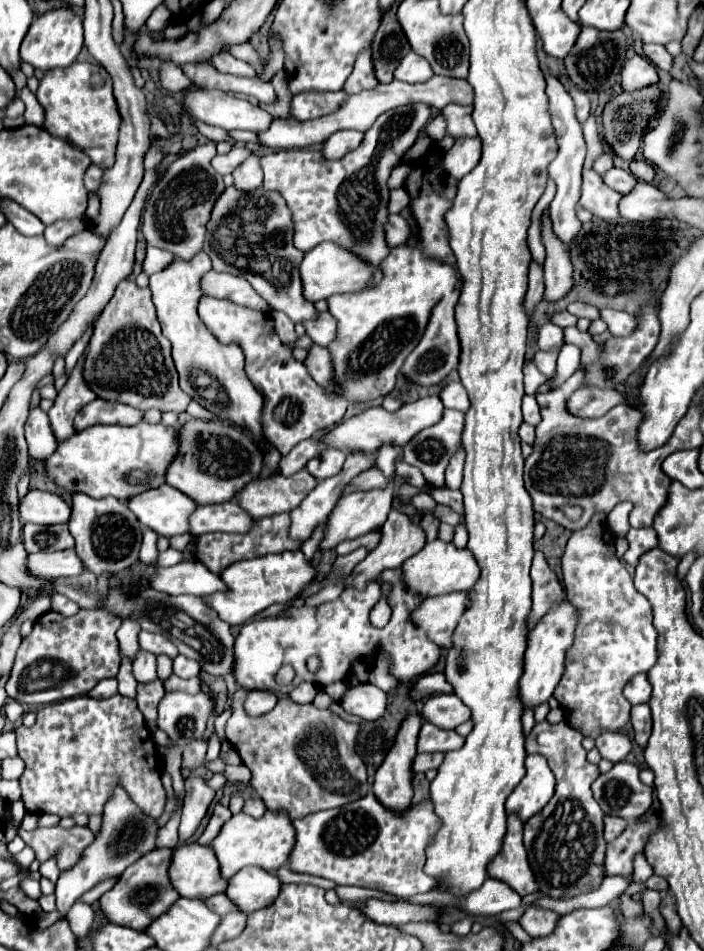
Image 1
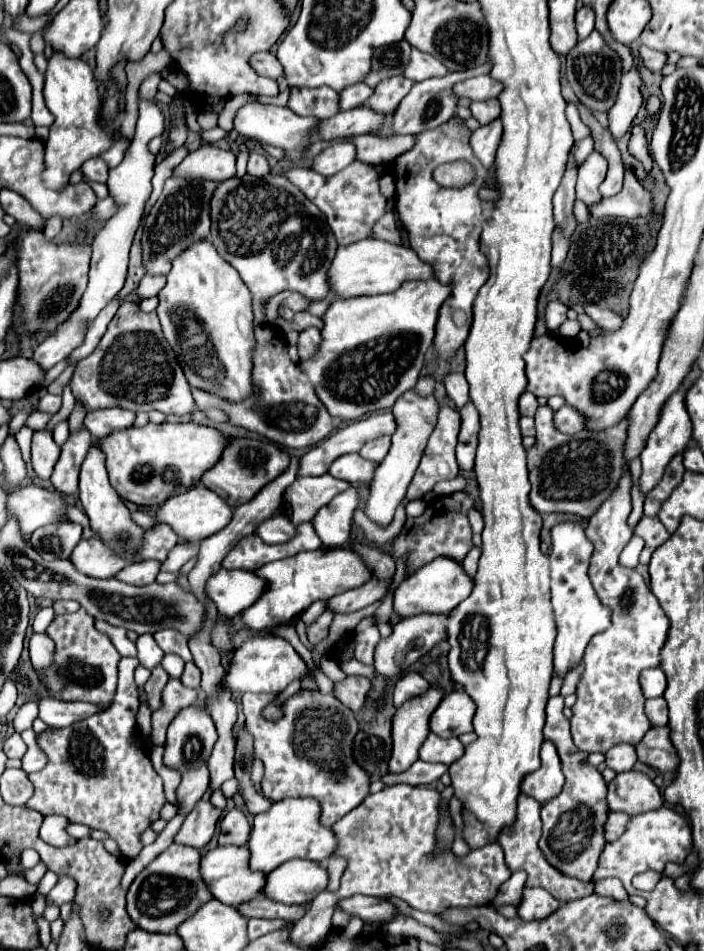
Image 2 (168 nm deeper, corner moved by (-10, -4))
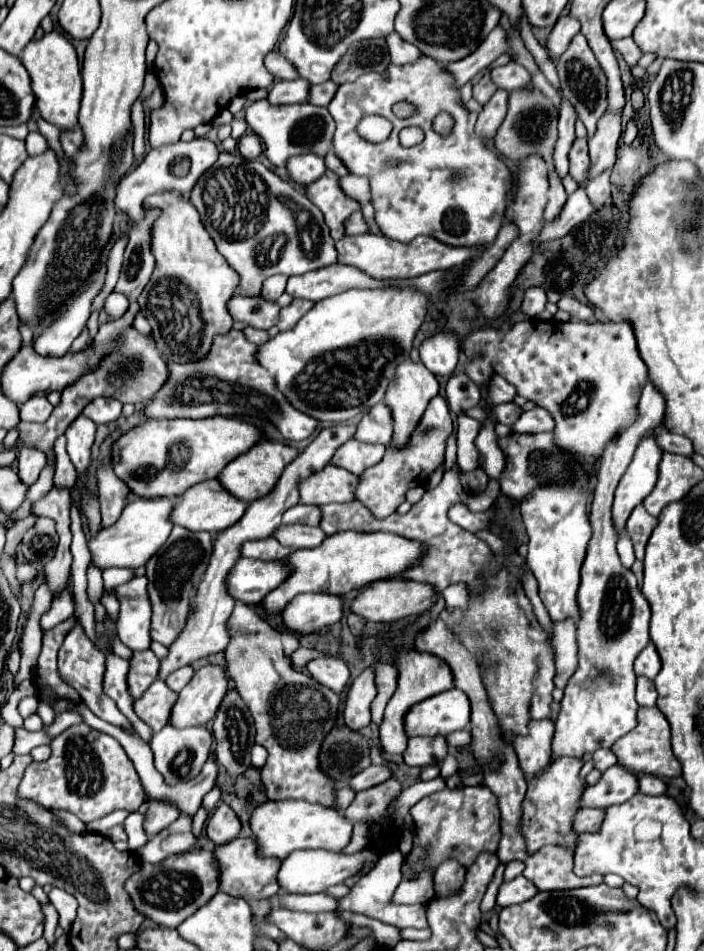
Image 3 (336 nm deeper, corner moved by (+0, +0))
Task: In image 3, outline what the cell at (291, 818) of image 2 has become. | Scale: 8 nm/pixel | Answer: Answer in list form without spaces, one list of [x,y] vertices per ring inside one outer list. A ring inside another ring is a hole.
[[[268,800],[254,810],[250,826],[258,842],[260,856],[276,856],[280,860],[294,850],[324,848],[340,852],[352,838],[352,822],[346,820],[338,810],[304,800]]]

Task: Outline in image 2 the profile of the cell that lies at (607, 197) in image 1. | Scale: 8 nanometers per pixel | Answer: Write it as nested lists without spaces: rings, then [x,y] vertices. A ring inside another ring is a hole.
[[[592,152],[586,162],[578,168],[578,182],[576,182],[576,198],[582,200],[588,208],[594,206],[594,202],[600,202],[602,194],[598,190],[598,184],[606,176],[608,162],[602,154]]]

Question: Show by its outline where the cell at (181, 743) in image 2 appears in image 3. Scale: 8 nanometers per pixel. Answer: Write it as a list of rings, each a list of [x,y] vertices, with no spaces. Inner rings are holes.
[[[172,724],[164,726],[160,732],[156,732],[150,738],[150,748],[154,752],[154,766],[156,770],[164,776],[164,782],[170,786],[176,786],[178,782],[196,778],[196,774],[202,770],[204,762],[210,756],[210,744],[212,744],[212,734],[204,726],[192,726],[178,730]]]

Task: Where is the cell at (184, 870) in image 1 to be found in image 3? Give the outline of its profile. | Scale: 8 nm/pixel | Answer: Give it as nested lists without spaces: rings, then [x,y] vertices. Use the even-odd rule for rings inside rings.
[[[234,838],[228,844],[222,844],[216,848],[216,860],[220,870],[220,890],[238,896],[244,900],[260,900],[260,898],[272,898],[280,892],[278,886],[278,858],[258,858],[258,844],[254,838]]]

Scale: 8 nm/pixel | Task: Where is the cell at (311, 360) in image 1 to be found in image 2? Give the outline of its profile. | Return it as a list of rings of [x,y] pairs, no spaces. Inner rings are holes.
[[[308,328],[300,334],[298,338],[298,354],[300,354],[300,360],[308,360],[316,354],[316,350],[320,348],[320,342],[322,342],[322,334],[318,328]]]

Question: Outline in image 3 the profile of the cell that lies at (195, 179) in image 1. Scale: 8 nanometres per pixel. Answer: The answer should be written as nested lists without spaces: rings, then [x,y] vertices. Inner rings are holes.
[[[150,210],[144,220],[132,224],[130,228],[130,236],[128,236],[130,240],[124,250],[120,278],[114,288],[114,292],[126,294],[130,302],[138,298],[138,294],[144,290],[154,270],[154,256],[150,250],[150,226],[156,216],[158,216],[158,210]]]

